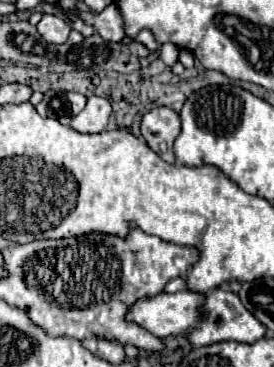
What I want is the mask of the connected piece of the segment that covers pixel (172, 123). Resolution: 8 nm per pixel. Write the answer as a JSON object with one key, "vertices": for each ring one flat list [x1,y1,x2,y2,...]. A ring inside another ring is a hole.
{"vertices":[[153,108,141,120,141,136,147,146,165,162,175,164,173,142,181,134,179,114,171,108]]}

